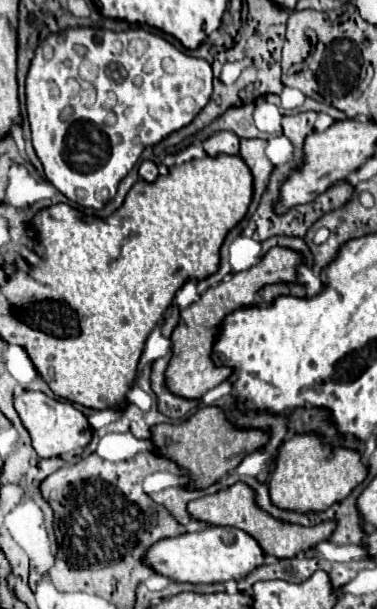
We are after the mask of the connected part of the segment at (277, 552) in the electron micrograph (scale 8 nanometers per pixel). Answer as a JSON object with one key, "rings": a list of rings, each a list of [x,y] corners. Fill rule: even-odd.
{"rings":[[[234,483],[232,487],[220,489],[218,493],[194,499],[188,503],[186,511],[194,519],[204,521],[208,525],[224,525],[224,527],[228,525],[228,527],[238,527],[238,529],[246,531],[248,535],[252,535],[258,541],[258,545],[266,557],[276,557],[276,559],[290,559],[290,557],[298,555],[300,551],[312,549],[316,543],[328,539],[336,527],[334,521],[326,521],[326,523],[310,527],[310,529],[300,527],[300,525],[292,525],[292,523],[276,521],[268,513],[258,509],[258,505],[254,503],[254,491],[244,483]]]}

